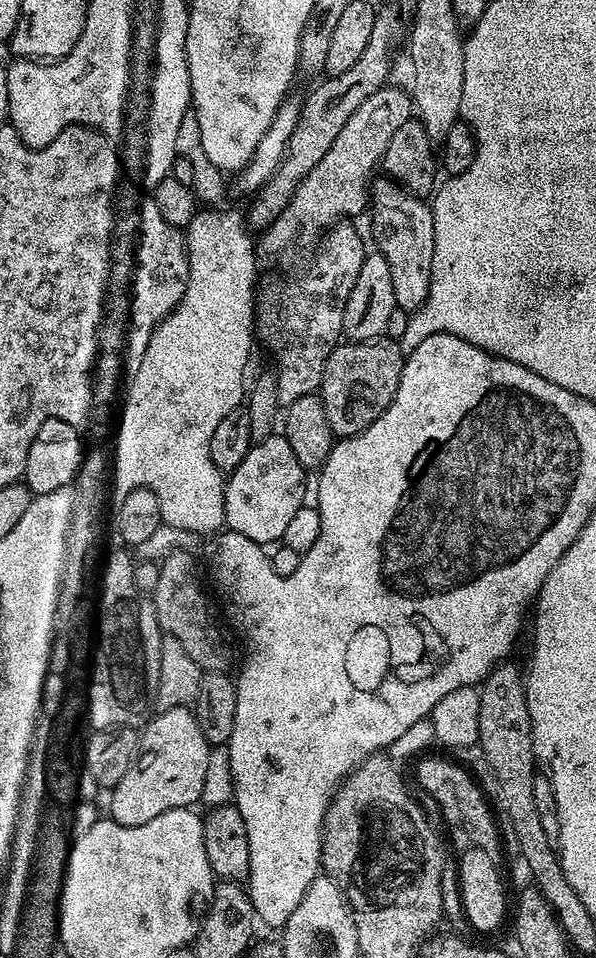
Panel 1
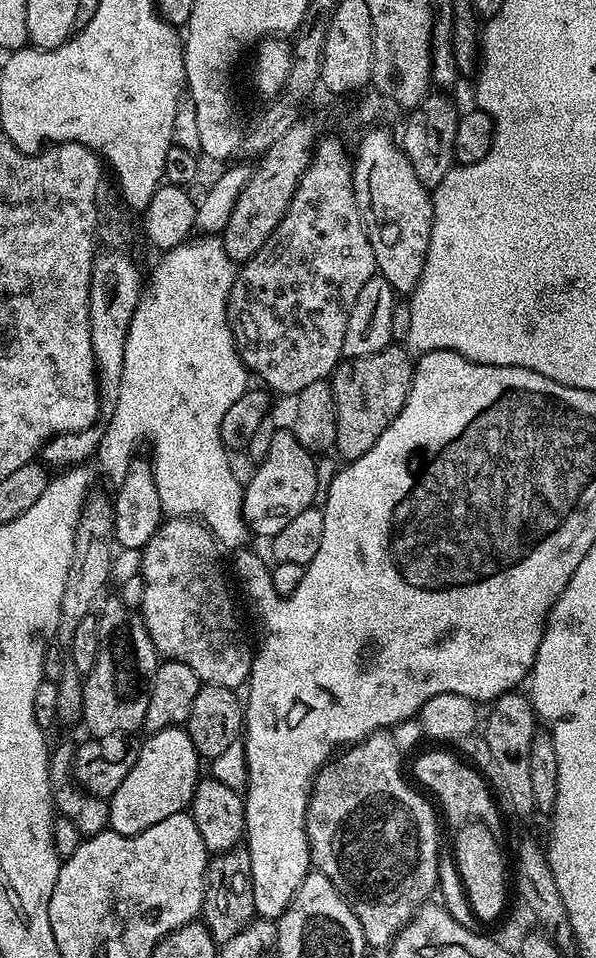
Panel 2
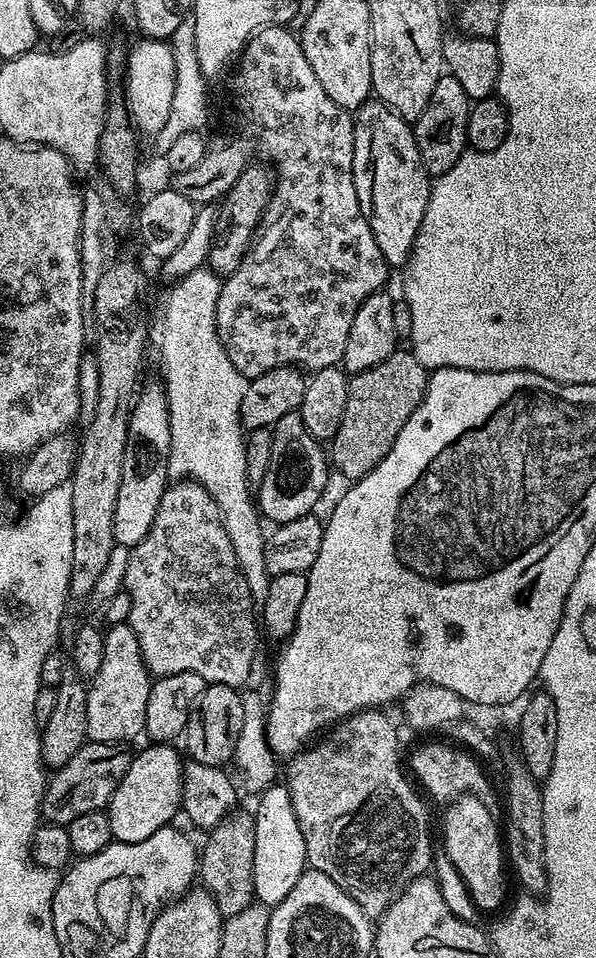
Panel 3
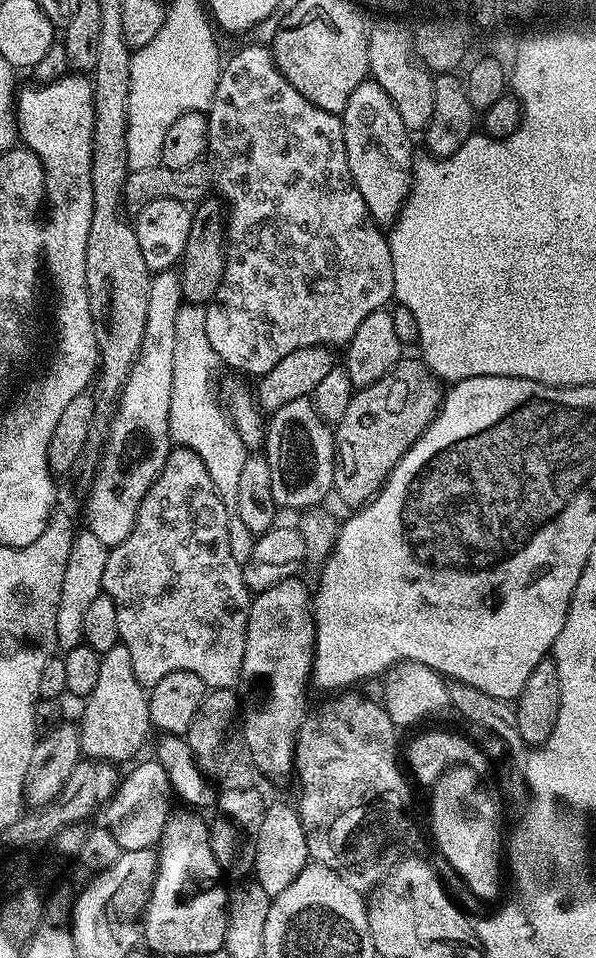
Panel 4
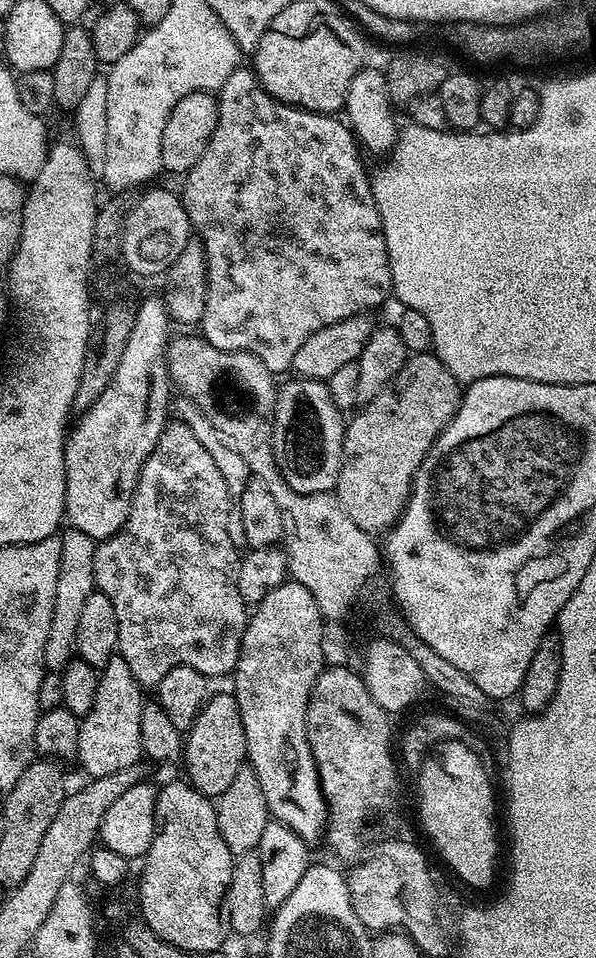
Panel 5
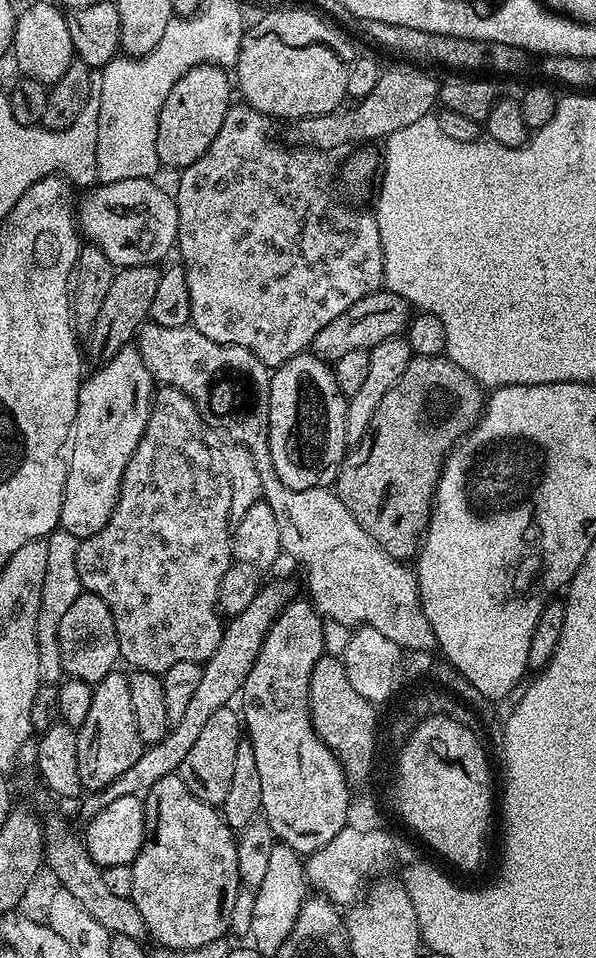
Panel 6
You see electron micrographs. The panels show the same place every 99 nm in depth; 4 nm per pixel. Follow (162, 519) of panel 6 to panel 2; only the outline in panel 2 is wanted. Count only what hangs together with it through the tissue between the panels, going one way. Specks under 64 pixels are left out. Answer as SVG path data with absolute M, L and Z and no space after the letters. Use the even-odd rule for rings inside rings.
M173 516L165 519L160 528L142 549L140 576L145 582L145 594L138 609L144 618L144 625L154 642L157 653L164 660L177 660L194 670L204 684L213 684L233 690L240 690L248 683L254 655L253 645L248 645L236 604L228 593L224 581L224 568L220 565L221 545L203 522L187 516Z

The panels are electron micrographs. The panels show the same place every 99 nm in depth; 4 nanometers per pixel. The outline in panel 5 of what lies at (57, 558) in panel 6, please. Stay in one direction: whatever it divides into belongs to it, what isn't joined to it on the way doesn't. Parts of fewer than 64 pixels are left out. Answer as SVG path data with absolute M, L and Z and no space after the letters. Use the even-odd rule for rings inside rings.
M67 527L60 536L62 553L59 559L58 581L54 592L54 610L51 616L51 628L46 638L44 666L47 671L63 671L74 654L74 632L82 606L94 591L93 550L96 542L74 527Z

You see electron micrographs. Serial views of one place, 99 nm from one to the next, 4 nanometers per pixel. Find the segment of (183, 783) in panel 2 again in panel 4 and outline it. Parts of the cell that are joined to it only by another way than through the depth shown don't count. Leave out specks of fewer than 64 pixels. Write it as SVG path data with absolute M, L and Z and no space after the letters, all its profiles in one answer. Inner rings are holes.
M154 758L135 764L131 765L133 768L128 773L123 773L116 792L106 804L106 826L110 834L114 834L120 849L125 852L155 849L162 838L162 830L174 811L174 797L170 778L166 778L166 770L162 770L162 766Z

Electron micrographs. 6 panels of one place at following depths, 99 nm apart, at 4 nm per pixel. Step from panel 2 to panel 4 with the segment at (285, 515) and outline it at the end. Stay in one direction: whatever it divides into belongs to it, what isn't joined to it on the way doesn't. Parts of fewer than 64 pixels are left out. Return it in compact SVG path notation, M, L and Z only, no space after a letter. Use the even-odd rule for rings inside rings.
M311 399L291 400L266 420L262 445L270 466L270 490L277 509L312 510L333 491L332 479L336 465L334 432L314 410Z

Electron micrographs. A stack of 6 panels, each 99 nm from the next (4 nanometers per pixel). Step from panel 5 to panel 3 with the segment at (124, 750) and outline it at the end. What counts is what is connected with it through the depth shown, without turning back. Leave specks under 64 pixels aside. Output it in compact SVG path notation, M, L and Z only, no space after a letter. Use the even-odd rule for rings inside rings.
M126 622L111 625L104 632L104 649L102 650L102 666L98 674L91 677L92 684L86 689L86 726L88 740L98 743L123 745L137 735L143 733L146 722L146 698L150 698L150 686L153 677L148 671L146 662L142 658L142 646L138 646L138 638L134 638L134 630Z

